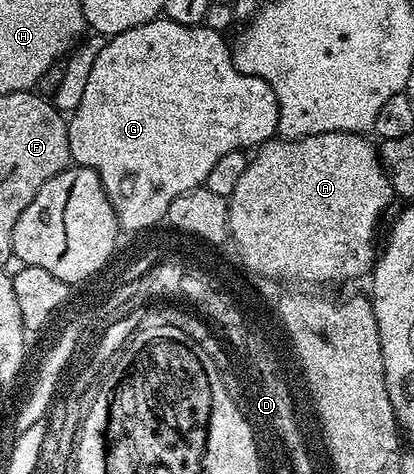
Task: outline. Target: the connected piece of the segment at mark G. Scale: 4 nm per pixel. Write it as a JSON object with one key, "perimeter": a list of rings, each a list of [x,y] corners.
{"perimeter":[[[157,16],[151,22],[142,23],[140,26],[132,27],[128,31],[122,31],[121,34],[107,39],[94,66],[90,68],[90,78],[86,83],[86,88],[82,91],[82,100],[67,119],[68,139],[72,162],[98,172],[102,180],[102,188],[114,208],[116,218],[125,218],[128,222],[127,226],[135,226],[138,232],[144,232],[146,231],[146,220],[154,220],[158,224],[163,223],[161,212],[184,193],[203,187],[207,176],[210,175],[210,170],[222,156],[235,150],[251,151],[277,137],[280,128],[280,105],[274,96],[274,88],[270,88],[270,84],[266,84],[266,80],[258,76],[239,74],[236,71],[236,65],[232,63],[232,49],[230,42],[227,42],[218,31],[211,30],[208,24],[187,26],[172,22],[163,16]]]}

